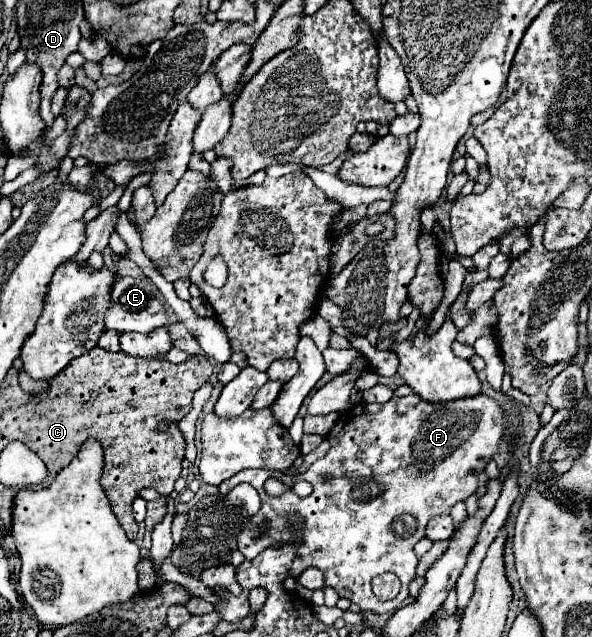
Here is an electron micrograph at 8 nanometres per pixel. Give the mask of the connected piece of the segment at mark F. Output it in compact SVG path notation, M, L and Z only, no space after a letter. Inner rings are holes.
M411 393L411 395L407 395L407 397L393 397L391 401L387 401L387 403L383 403L383 405L379 405L379 403L357 403L357 405L353 405L353 407L347 409L343 415L339 415L339 421L337 421L335 427L329 431L329 435L339 435L339 443L333 443L333 445L331 445L331 451L329 451L323 459L317 459L303 475L293 477L293 475L281 475L281 471L247 469L247 471L241 471L239 475L235 475L231 481L227 479L225 483L219 485L219 491L221 491L221 493L227 493L227 491L231 491L235 485L239 485L239 483L249 483L249 485L253 485L253 487L259 491L259 495L261 495L261 509L259 509L257 517L253 517L253 521L237 535L237 549L243 553L243 537L257 537L255 533L257 533L257 529L259 529L261 523L267 523L267 531L265 531L263 537L271 537L271 541L273 541L273 537L279 537L279 539L281 539L281 533L283 533L283 541L289 543L289 515L297 515L297 517L303 519L303 533L299 531L299 533L295 535L295 537L299 537L301 543L299 543L299 549L297 549L297 555L295 555L295 563L293 563L293 569L291 569L291 577L301 575L307 567L317 567L317 569L321 569L323 575L325 575L325 585L327 585L327 587L333 587L333 589L339 593L339 597L347 597L351 603L359 605L361 611L371 611L371 613L387 613L387 611L393 611L393 609L401 607L403 601L409 597L409 589L407 589L407 587L409 587L409 583L415 579L415 565L417 565L417 557L415 557L415 553L413 553L413 547L415 547L415 543L417 543L421 537L425 537L425 527L427 527L429 519L433 519L435 515L449 513L451 507L453 507L455 503L465 501L465 499L477 489L477 477L479 477L479 473L485 469L485 465L489 463L489 459L495 455L495 451L497 451L497 447L499 447L499 441L501 441L501 435L503 435L503 411L501 411L501 407L499 407L499 403L497 403L495 399L485 397L485 395L467 397L467 399L455 399L455 401L447 401L447 403L427 403L427 401L419 399L419 395ZM271 477L273 477L273 479L279 479L279 481L285 483L287 487L293 487L297 481L307 481L307 483L313 485L313 493L311 493L309 497L299 497L297 493L287 491L287 493L283 493L283 495L279 495L279 497L271 497L271 495L267 495L265 489L263 489L263 483L265 483L267 479L271 479ZM385 571L393 571L393 573L401 579L401 593L399 593L395 599L381 603L375 595L371 595L371 579L373 579L375 575L379 575L379 573L385 573Z

